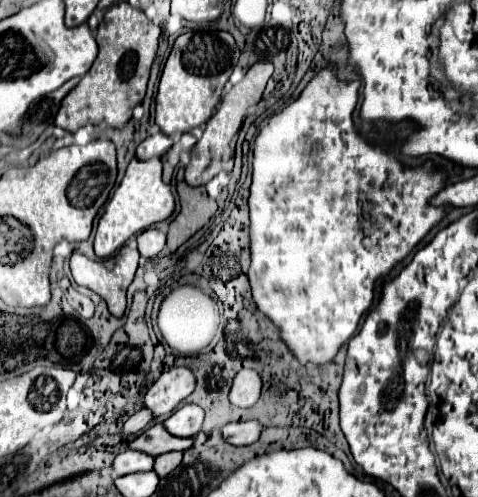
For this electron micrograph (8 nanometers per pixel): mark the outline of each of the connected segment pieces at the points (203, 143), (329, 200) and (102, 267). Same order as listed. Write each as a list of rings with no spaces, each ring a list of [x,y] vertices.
[[[255,63],[249,67],[249,71],[245,73],[243,81],[233,85],[223,97],[221,103],[215,111],[215,115],[207,121],[203,137],[195,143],[195,147],[191,149],[191,163],[185,169],[185,181],[193,187],[205,185],[207,181],[211,181],[211,177],[215,177],[217,173],[211,171],[231,171],[233,169],[233,155],[235,155],[235,141],[237,141],[237,133],[243,125],[243,119],[247,117],[247,109],[253,103],[259,103],[263,89],[269,81],[269,77],[273,75],[273,65],[271,63]]]
[[[331,63],[325,65],[323,69],[319,69],[315,73],[315,77],[307,83],[307,87],[301,91],[301,95],[291,105],[287,105],[285,109],[281,109],[279,113],[275,113],[269,119],[269,123],[261,129],[261,133],[257,135],[255,145],[253,145],[253,183],[251,183],[251,195],[249,195],[249,213],[251,213],[251,223],[249,223],[249,237],[251,237],[251,243],[249,243],[249,249],[251,249],[249,283],[251,283],[251,295],[253,295],[257,309],[265,317],[269,317],[271,323],[279,329],[281,341],[287,345],[287,349],[293,353],[293,357],[303,367],[307,363],[313,363],[317,367],[333,363],[339,349],[357,331],[363,313],[373,305],[377,279],[389,275],[391,269],[397,263],[401,263],[413,251],[413,247],[419,241],[423,241],[423,237],[451,209],[449,205],[439,205],[439,207],[431,205],[431,199],[445,187],[445,181],[447,181],[445,170],[436,169],[430,160],[424,162],[417,171],[404,169],[399,163],[397,153],[389,151],[389,143],[393,140],[392,137],[386,137],[379,143],[369,143],[367,137],[363,137],[359,133],[359,129],[353,123],[353,111],[357,107],[359,87],[361,87],[361,81],[341,81],[335,75],[335,65],[331,65]]]
[[[131,241],[131,243],[125,243],[119,249],[119,253],[109,257],[109,259],[91,261],[81,253],[73,253],[71,255],[71,273],[73,273],[73,279],[77,281],[77,285],[83,285],[83,287],[91,289],[105,299],[113,317],[123,317],[123,313],[125,313],[125,293],[127,293],[127,287],[133,281],[135,271],[137,271],[137,261],[139,261],[139,251],[137,251],[137,245]]]

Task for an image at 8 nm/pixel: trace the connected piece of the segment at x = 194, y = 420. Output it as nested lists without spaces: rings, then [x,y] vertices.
[[[191,403],[177,409],[163,421],[165,429],[177,437],[195,437],[201,431],[201,423],[203,423],[203,409]]]

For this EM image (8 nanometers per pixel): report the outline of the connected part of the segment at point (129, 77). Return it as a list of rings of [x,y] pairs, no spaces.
[[[127,1],[113,5],[97,29],[95,39],[99,45],[99,55],[89,73],[85,73],[77,87],[61,101],[55,125],[71,133],[83,125],[97,125],[103,121],[109,127],[123,127],[131,119],[133,107],[139,105],[145,97],[159,35],[161,29],[151,19],[147,19],[141,9],[131,7]]]

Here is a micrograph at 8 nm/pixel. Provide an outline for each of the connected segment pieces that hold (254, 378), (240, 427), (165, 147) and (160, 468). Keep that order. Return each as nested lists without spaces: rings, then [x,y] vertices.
[[[241,369],[229,389],[229,401],[235,407],[253,407],[259,399],[261,377],[253,369]]]
[[[245,421],[245,423],[227,423],[221,429],[221,433],[225,441],[229,441],[231,445],[251,445],[259,439],[261,429],[263,427],[257,421]]]
[[[163,133],[151,135],[137,147],[137,157],[143,159],[143,161],[153,159],[153,157],[161,157],[161,155],[165,155],[169,151],[171,145],[173,145],[173,141],[167,135],[163,135]]]
[[[169,451],[169,453],[163,453],[163,455],[155,457],[153,471],[155,471],[159,477],[165,477],[167,473],[171,473],[171,471],[181,463],[181,457],[183,457],[181,451]]]

